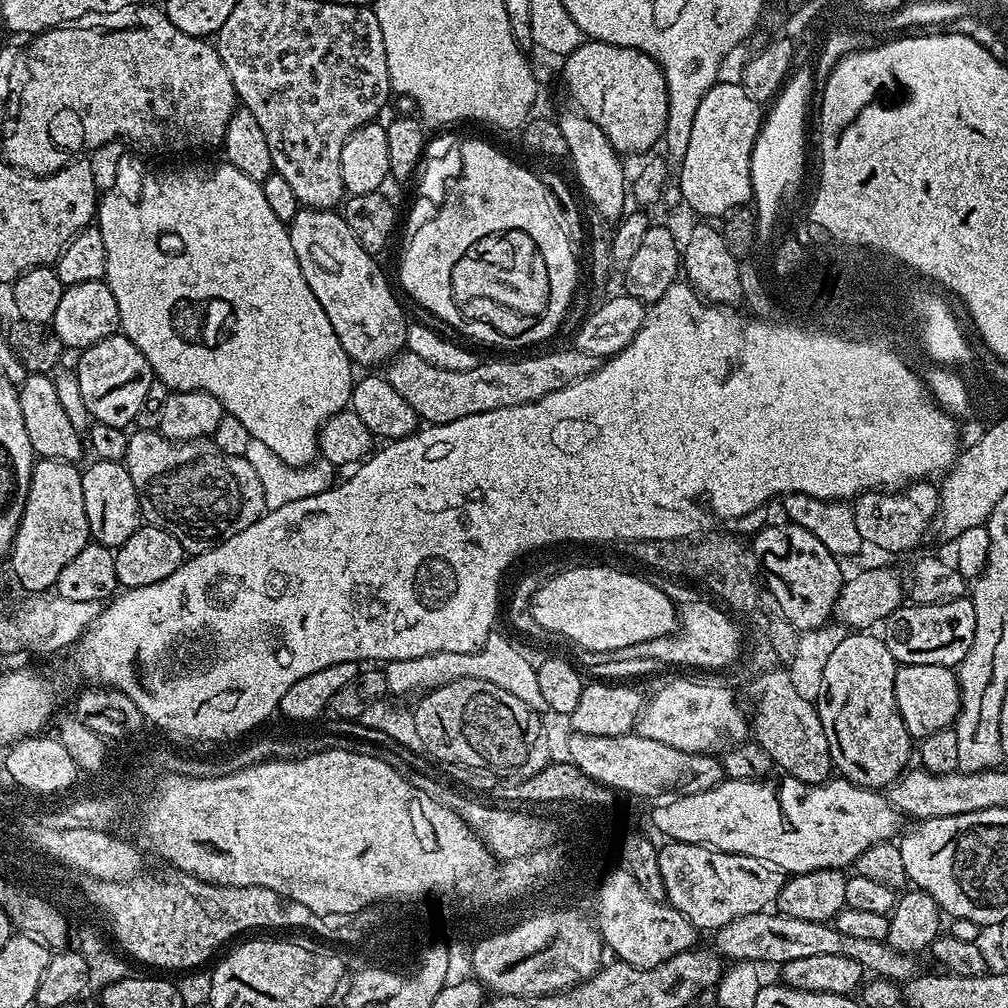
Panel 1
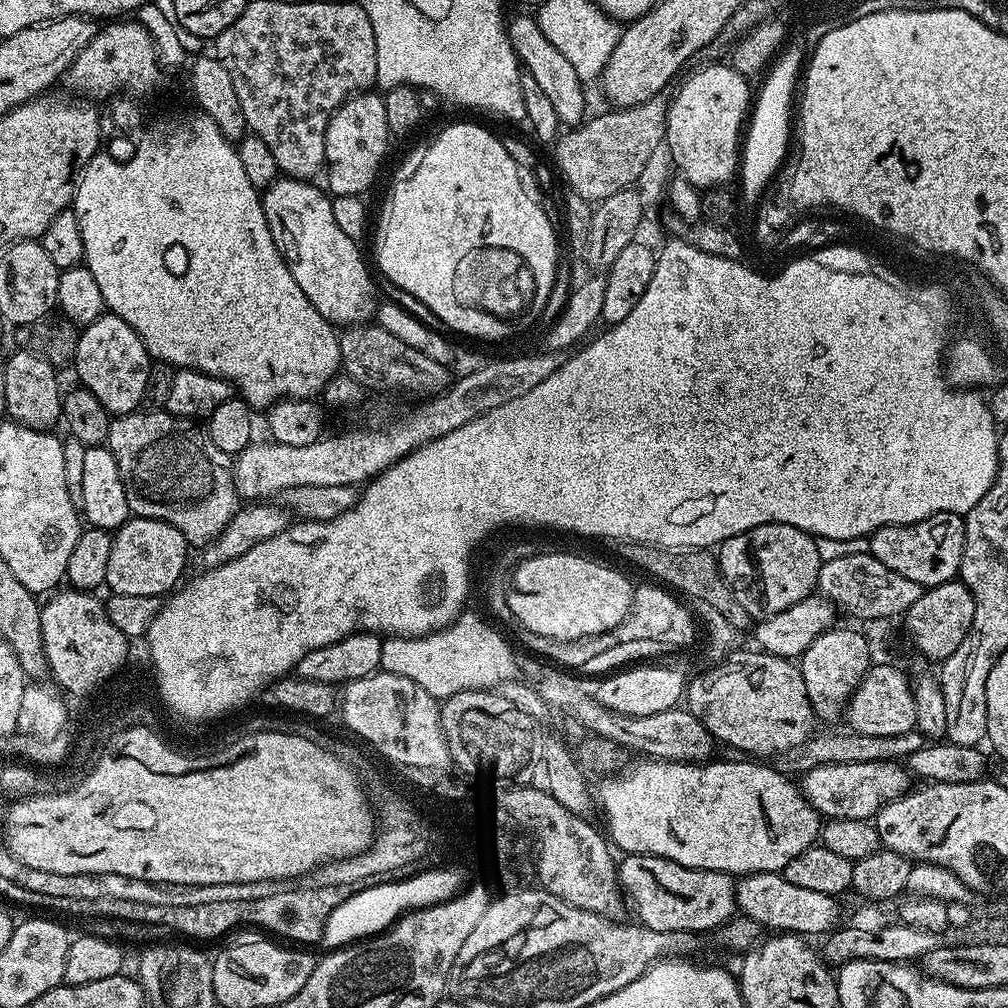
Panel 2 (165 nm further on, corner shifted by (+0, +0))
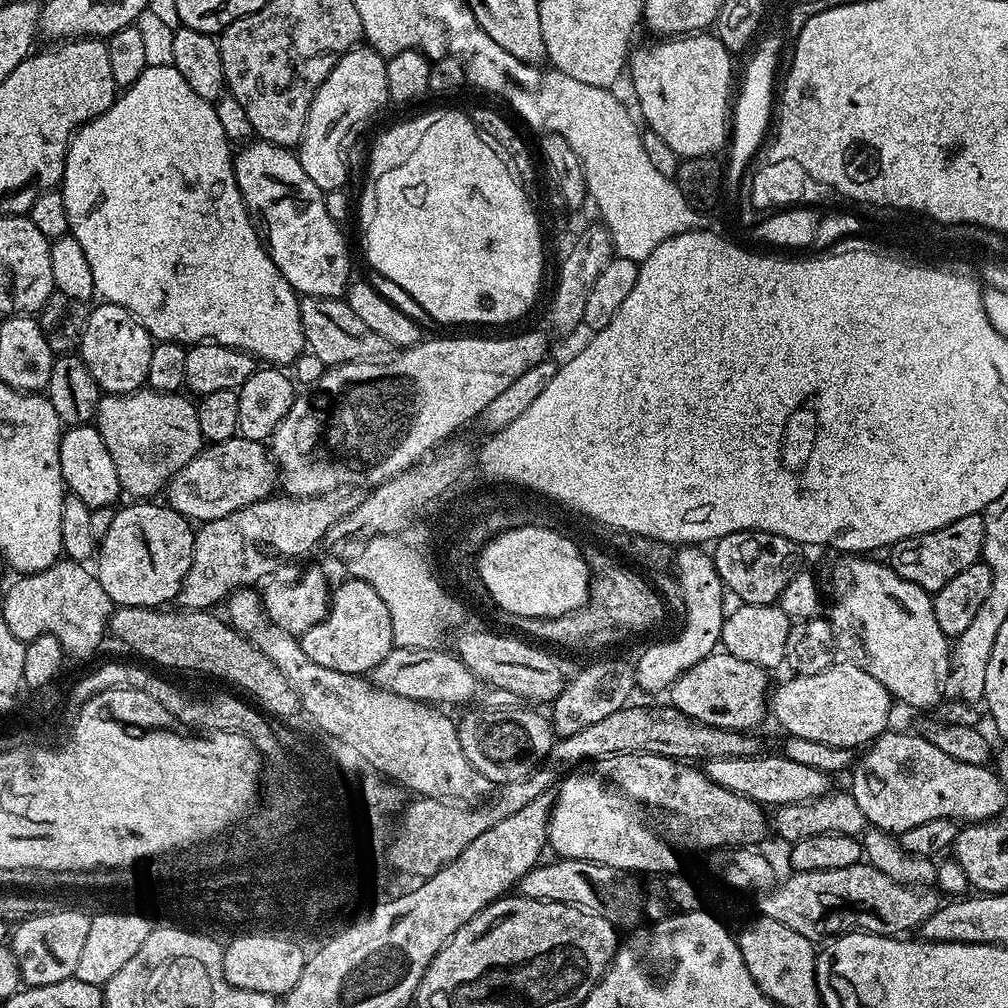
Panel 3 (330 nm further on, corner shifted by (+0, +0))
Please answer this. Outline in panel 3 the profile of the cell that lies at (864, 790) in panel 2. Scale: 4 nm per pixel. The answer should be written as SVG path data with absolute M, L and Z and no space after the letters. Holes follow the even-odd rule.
M761 754L746 758L714 758L703 761L702 770L720 786L726 786L728 790L734 790L736 794L742 794L761 806L801 804L824 796L830 790L829 773L794 762L794 758L786 758L782 754L776 754L776 756Z

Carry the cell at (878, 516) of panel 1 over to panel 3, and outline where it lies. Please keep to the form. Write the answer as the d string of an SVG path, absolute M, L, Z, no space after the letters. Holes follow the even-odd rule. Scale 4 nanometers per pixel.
M979 512L966 518L958 518L958 522L950 522L950 526L942 526L938 530L930 530L926 534L918 534L910 538L902 538L902 542L892 545L890 549L891 568L906 582L914 582L914 586L922 586L930 594L942 590L950 578L962 574L966 566L974 566L981 559L984 550L984 517Z

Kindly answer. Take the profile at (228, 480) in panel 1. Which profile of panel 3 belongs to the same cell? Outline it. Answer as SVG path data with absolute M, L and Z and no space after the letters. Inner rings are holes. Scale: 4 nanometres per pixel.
M122 392L101 395L94 426L110 450L118 482L132 498L156 498L165 491L173 476L192 461L206 441L198 430L196 404L180 392Z

